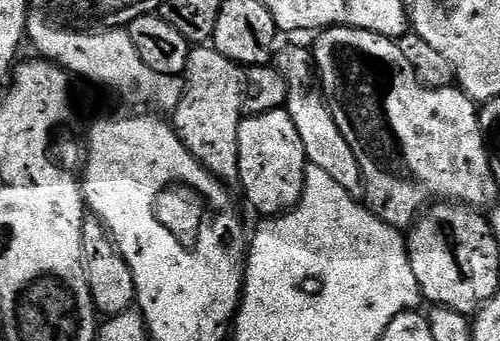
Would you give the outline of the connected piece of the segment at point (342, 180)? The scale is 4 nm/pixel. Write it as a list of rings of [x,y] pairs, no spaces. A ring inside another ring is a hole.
[[[308,47],[283,48],[276,53],[275,67],[287,82],[289,93],[285,99],[284,109],[291,114],[291,122],[295,122],[295,130],[299,130],[306,161],[312,167],[323,170],[327,178],[339,182],[339,186],[347,190],[350,198],[360,197],[365,191],[365,179],[359,170],[359,158],[355,158],[355,150],[347,146],[347,138],[339,134],[339,126],[335,126],[335,118],[329,113],[329,106],[325,103],[325,97],[315,75],[310,49]]]

